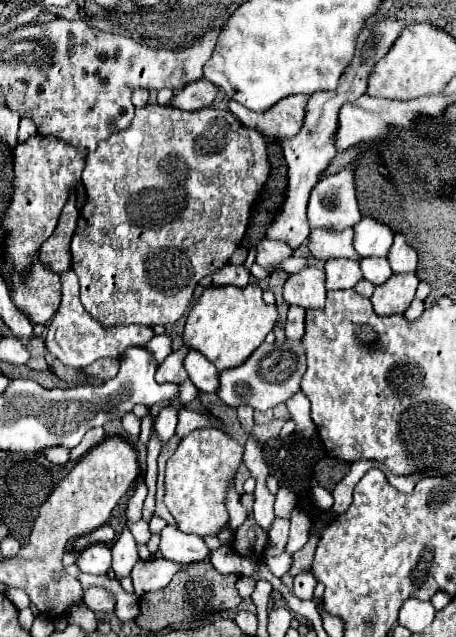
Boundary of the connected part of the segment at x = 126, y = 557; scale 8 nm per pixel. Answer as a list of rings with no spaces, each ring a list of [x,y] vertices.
[[[124,527],[122,535],[118,537],[118,541],[112,547],[112,567],[116,571],[116,577],[120,579],[122,575],[130,575],[130,571],[138,563],[138,559],[140,557],[138,557],[138,549],[136,549],[136,539],[128,531],[128,527]]]

